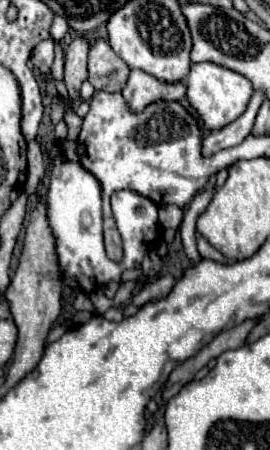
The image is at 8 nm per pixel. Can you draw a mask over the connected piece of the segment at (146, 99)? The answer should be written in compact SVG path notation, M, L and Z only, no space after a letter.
M142 70L130 72L128 84L122 90L122 96L128 108L132 108L132 112L140 112L140 108L154 104L156 100L176 100L176 102L184 102L184 105L187 102L184 82L166 84Z

